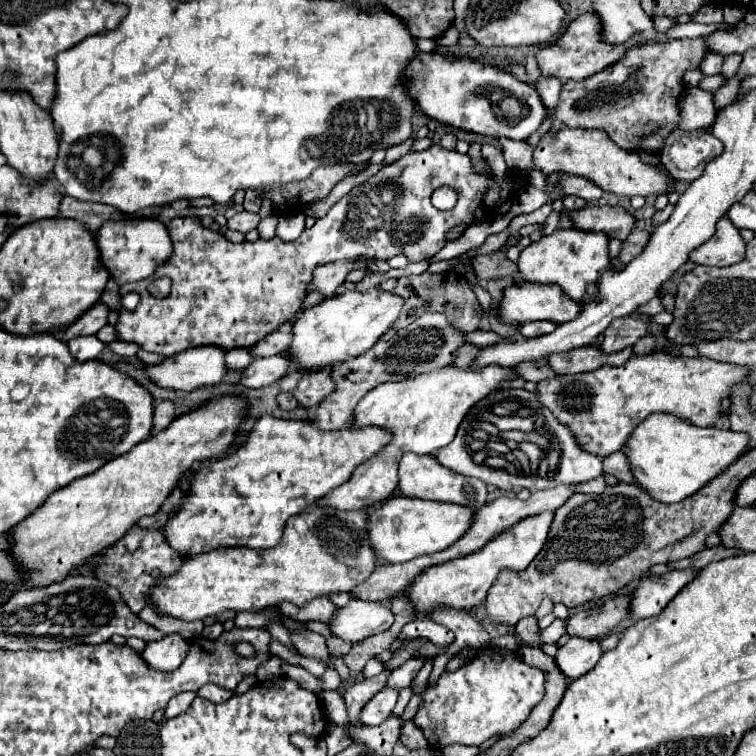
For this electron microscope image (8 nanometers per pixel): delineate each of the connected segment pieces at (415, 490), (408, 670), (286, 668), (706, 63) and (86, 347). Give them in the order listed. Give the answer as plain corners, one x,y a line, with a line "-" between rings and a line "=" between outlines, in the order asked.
405,453
399,463
399,491
407,497
419,497
419,499
435,499
435,501
449,501
467,505
475,511
483,503
487,503
487,487
483,481
475,477
465,477
461,473
455,473
451,469
445,469
433,455
417,455
417,453
=
413,657
413,659
405,661
401,667
397,667
397,669
391,673
391,681
389,681
387,685
389,685
389,687
397,687
397,689
407,687
407,685
415,679
415,675
419,673
423,661
425,661
425,659
419,659
419,657
=
283,663
281,672
283,676
295,679
304,689
314,691
314,689
321,688
319,678
313,676
304,668
=
707,53
707,59
703,59
703,65
699,67
705,75
715,75
715,73
721,73
721,67
723,67
723,55
721,53
=
96,335
90,336
78,336
67,342
69,349
71,349
71,355
79,361
89,361
89,359
95,359
101,349
105,347

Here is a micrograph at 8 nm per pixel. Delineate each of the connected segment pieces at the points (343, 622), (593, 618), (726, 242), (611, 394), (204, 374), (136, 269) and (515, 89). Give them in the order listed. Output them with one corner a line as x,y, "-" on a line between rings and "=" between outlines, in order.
353,597
349,605
337,609
331,621
331,631
345,641
359,643
375,633
387,631
391,625
393,613
389,607
379,601
361,601
=
621,593
615,599
601,601
599,607
573,613
567,623
567,633
589,639
601,639
623,619
629,617
629,605
631,593
=
725,217
719,219
715,235
689,253
689,261
697,265
727,267
745,257
745,241
739,235
739,229
=
655,351
649,355
633,355
627,363
621,367
603,365
595,371
577,373
577,375
557,375
551,381
539,383
539,399
541,403
549,405
551,413
571,429
571,433
577,437
577,441
583,445
583,449
589,449
591,453
599,453
601,457
607,457
615,451
621,451
633,429
647,419
653,413
671,413
677,415
693,425
699,427
713,427
717,419
723,417
721,403
731,397
731,389
737,383
745,383
747,375
751,373
749,367
731,365
713,361
709,357
683,357
683,355
671,355
667,351
=
199,345
167,357
161,365
147,367
147,373
165,389
193,391
221,383
227,373
225,355
227,351
217,345
=
119,219
119,221
105,221
103,227
97,231
101,261
107,265
113,279
121,285
129,281
141,281
155,273
155,269
169,261
173,253
173,241
167,233
167,227
159,219
=
421,53
407,69
407,87
419,109
429,117
481,135
509,137
517,141
529,139
547,117
547,109
531,85
487,61
453,61
433,53

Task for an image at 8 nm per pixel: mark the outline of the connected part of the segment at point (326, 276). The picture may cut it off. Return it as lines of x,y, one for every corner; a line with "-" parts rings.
337,261
327,265
317,265
309,281
309,289
321,293
323,297
335,295
337,287
345,281
347,273
353,269
365,269
365,261

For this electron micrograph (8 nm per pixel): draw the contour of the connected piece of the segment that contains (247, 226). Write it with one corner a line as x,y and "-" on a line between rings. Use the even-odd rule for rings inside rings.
243,211
243,213
235,213
235,215
227,221
227,227
229,227
229,229
235,229
235,231
243,231
243,233
247,233
247,231
255,229
259,221
261,221
259,215
253,215
253,213

